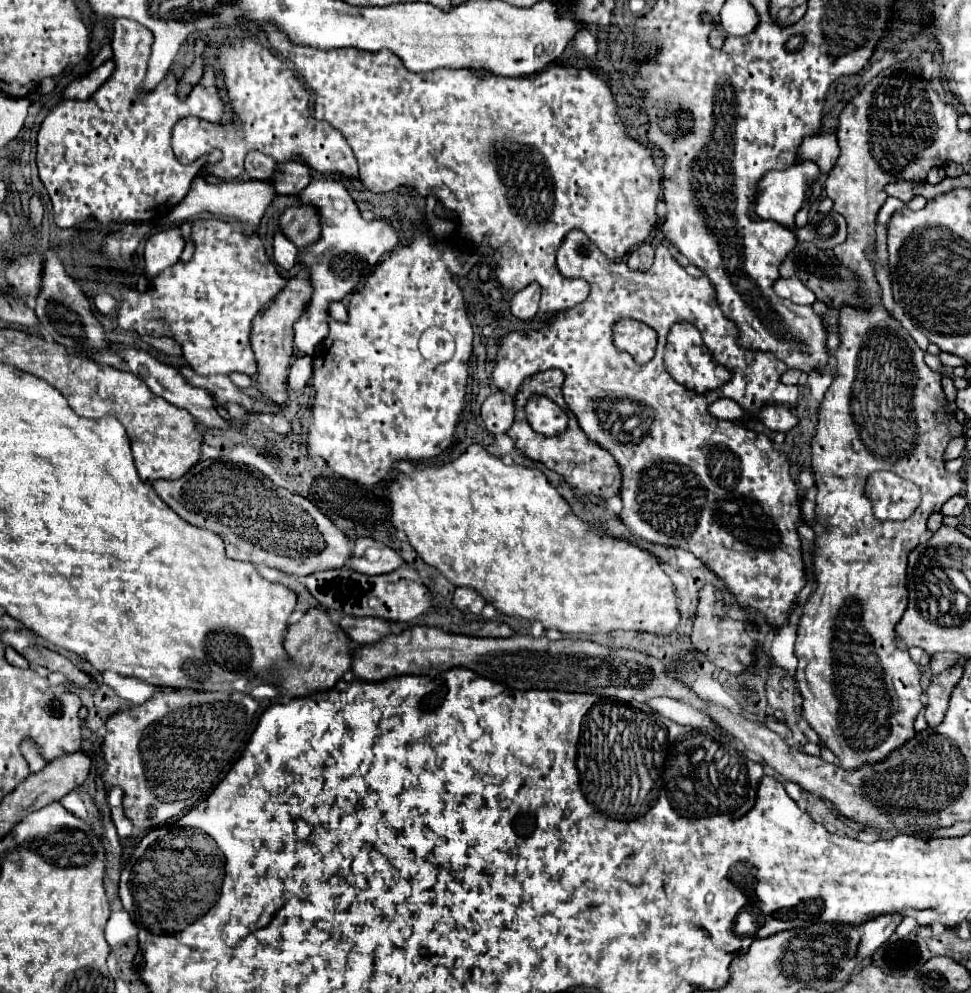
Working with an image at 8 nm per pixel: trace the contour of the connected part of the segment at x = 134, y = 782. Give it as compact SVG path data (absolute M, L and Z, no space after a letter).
M158 690L144 704L116 712L106 720L108 732L102 742L106 770L102 772L102 780L106 788L120 786L124 790L124 814L132 820L132 824L138 830L148 832L156 826L162 826L170 818L188 812L192 806L208 798L210 792L218 786L218 782L222 782L222 778L228 774L228 770L238 758L238 748L244 748L254 732L256 710L256 700L236 690Z

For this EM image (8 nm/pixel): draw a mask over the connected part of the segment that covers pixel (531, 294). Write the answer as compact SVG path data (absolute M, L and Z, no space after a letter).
M528 284L524 290L514 294L514 298L510 302L510 310L516 318L530 320L538 312L538 302L540 302L540 286Z

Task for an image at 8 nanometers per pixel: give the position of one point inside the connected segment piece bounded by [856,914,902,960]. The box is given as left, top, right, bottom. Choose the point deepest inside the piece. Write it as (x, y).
(874, 934)

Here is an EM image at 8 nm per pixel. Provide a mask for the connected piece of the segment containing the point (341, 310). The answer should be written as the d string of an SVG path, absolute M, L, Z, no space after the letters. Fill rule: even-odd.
M332 302L330 304L330 310L328 310L330 318L336 320L336 322L346 322L348 318L348 312L346 312L346 306L342 302Z

